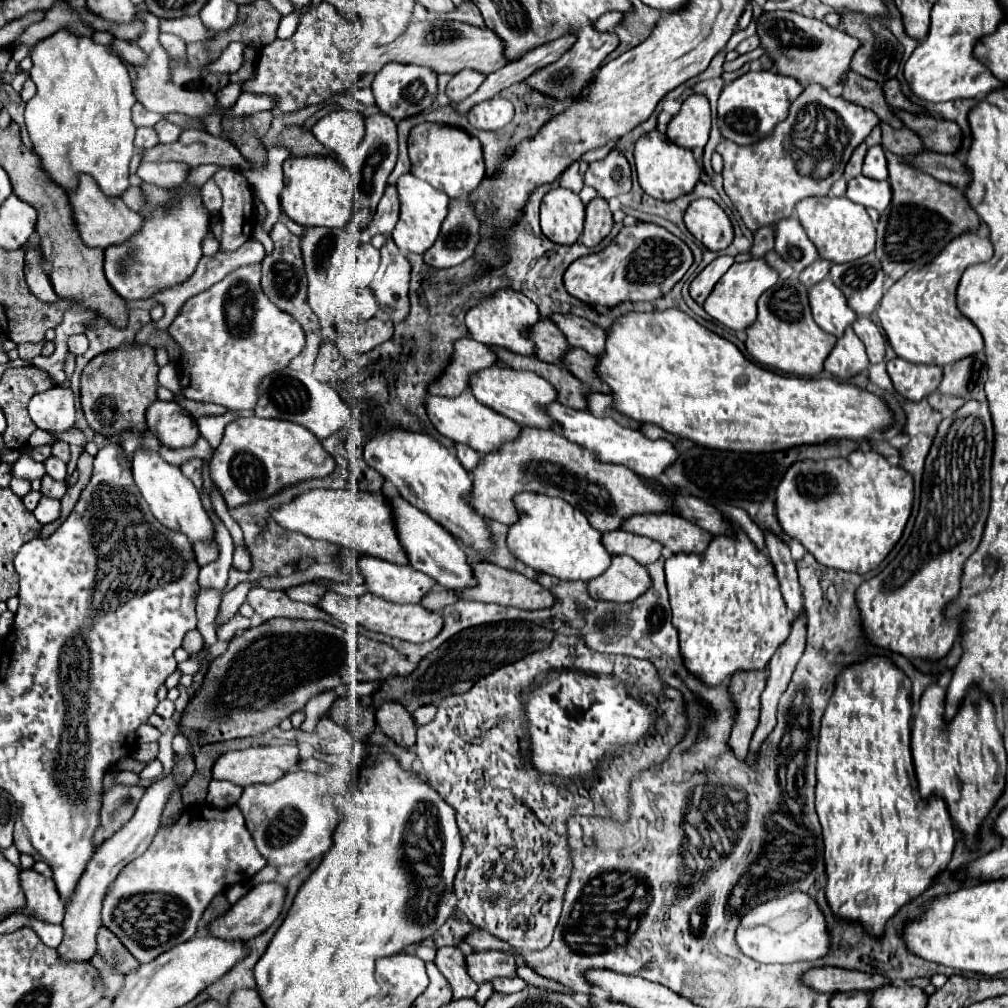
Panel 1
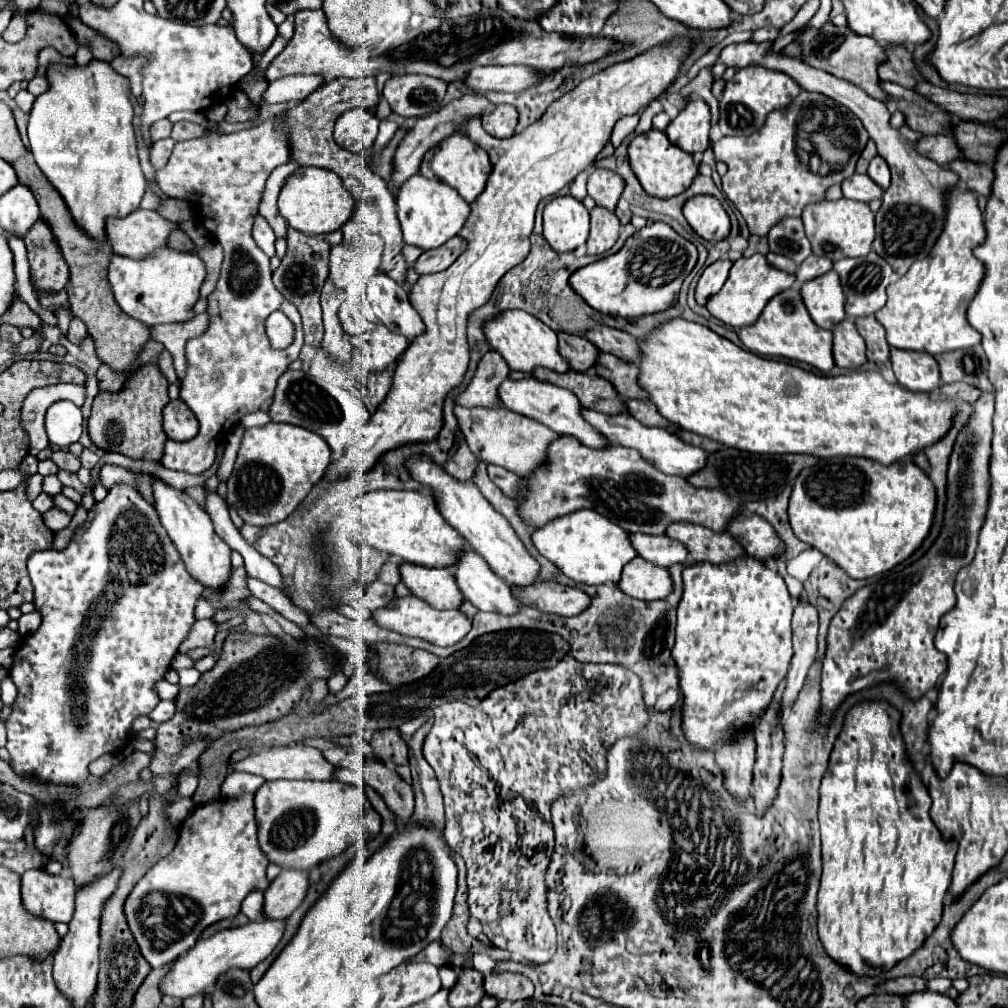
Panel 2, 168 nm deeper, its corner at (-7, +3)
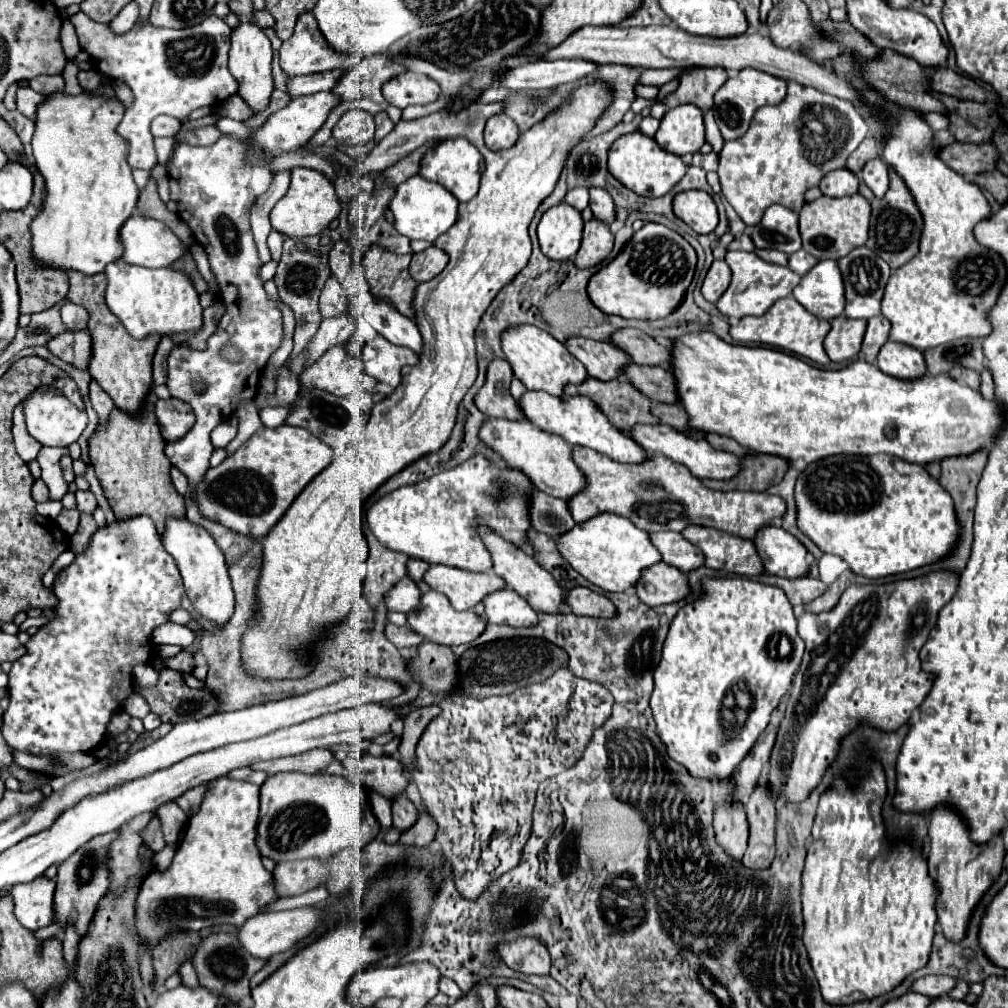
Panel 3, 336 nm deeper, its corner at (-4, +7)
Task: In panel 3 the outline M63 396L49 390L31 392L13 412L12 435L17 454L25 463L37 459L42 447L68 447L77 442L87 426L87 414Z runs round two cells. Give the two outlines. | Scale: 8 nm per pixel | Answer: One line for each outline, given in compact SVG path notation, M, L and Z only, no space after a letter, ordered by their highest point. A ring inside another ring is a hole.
M36 389L23 399L23 413L28 434L37 440L41 447L71 446L79 440L81 432L88 423L85 411L79 410L66 396L63 396L63 393L49 390Z
M20 403L13 412L12 435L17 454L19 454L25 463L37 459L37 455L39 455L39 451L42 447L41 444L33 439L27 432L23 403Z

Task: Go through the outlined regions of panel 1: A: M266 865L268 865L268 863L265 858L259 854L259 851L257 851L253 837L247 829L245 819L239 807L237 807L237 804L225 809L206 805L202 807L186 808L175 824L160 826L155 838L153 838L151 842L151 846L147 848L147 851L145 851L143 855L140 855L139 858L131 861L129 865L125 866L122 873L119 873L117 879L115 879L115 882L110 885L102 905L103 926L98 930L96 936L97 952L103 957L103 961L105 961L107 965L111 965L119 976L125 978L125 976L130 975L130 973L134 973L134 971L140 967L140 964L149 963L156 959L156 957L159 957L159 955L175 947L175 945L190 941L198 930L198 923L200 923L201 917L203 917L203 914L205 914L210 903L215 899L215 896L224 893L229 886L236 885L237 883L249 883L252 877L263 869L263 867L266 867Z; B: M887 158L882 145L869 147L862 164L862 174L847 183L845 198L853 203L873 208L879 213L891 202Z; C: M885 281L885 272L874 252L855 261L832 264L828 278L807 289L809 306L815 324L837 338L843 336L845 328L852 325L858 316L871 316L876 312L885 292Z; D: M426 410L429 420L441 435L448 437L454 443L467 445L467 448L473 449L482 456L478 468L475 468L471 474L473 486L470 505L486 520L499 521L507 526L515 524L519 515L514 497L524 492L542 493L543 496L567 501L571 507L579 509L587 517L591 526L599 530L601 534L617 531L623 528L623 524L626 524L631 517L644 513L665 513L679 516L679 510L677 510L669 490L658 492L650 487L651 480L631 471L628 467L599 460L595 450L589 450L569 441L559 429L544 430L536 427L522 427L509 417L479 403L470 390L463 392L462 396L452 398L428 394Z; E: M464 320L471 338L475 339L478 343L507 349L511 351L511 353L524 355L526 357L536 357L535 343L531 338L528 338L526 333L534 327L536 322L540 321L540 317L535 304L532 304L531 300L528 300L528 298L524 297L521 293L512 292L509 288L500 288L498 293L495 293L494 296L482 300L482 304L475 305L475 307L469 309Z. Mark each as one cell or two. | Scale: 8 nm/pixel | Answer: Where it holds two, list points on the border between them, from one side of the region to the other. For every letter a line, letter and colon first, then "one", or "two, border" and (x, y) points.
A: two, border (103, 926), (108, 928), (140, 963)
B: two, border (862, 175), (874, 180), (887, 180)
C: two, border (827, 278), (840, 291), (846, 304), (858, 315)
D: two, border (522, 427), (520, 434), (515, 440), (510, 440), (497, 451), (482, 456)
E: one

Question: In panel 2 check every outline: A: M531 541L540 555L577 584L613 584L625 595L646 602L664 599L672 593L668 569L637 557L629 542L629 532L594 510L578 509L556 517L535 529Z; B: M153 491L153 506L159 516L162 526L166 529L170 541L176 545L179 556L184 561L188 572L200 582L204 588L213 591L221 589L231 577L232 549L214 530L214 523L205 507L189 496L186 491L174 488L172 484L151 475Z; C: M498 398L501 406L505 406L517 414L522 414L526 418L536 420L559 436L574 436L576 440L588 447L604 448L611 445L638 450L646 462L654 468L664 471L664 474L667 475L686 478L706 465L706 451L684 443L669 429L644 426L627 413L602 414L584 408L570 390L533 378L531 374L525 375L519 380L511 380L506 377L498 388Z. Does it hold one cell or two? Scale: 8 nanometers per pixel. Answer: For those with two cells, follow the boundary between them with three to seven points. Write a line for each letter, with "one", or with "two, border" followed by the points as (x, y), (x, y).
A: two, border (636, 557), (621, 569), (616, 585)
B: one
C: two, border (583, 407), (580, 410), (582, 417), (609, 444)

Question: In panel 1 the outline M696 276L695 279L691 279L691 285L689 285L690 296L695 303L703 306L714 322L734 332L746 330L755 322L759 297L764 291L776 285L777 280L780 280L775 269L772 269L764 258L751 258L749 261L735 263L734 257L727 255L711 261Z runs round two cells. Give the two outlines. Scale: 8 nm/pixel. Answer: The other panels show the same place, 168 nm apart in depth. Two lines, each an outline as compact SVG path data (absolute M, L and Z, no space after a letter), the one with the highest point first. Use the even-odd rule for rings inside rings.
M719 256L714 261L711 261L701 271L695 279L691 279L691 285L689 285L690 296L695 300L695 303L703 305L704 301L713 291L717 281L721 279L721 276L725 274L729 267L733 265L734 257L732 256Z
M751 258L742 263L734 262L715 284L713 291L702 305L703 309L714 319L714 322L726 329L734 332L746 330L757 317L759 297L764 291L776 285L777 280L780 280L779 275L764 258Z

